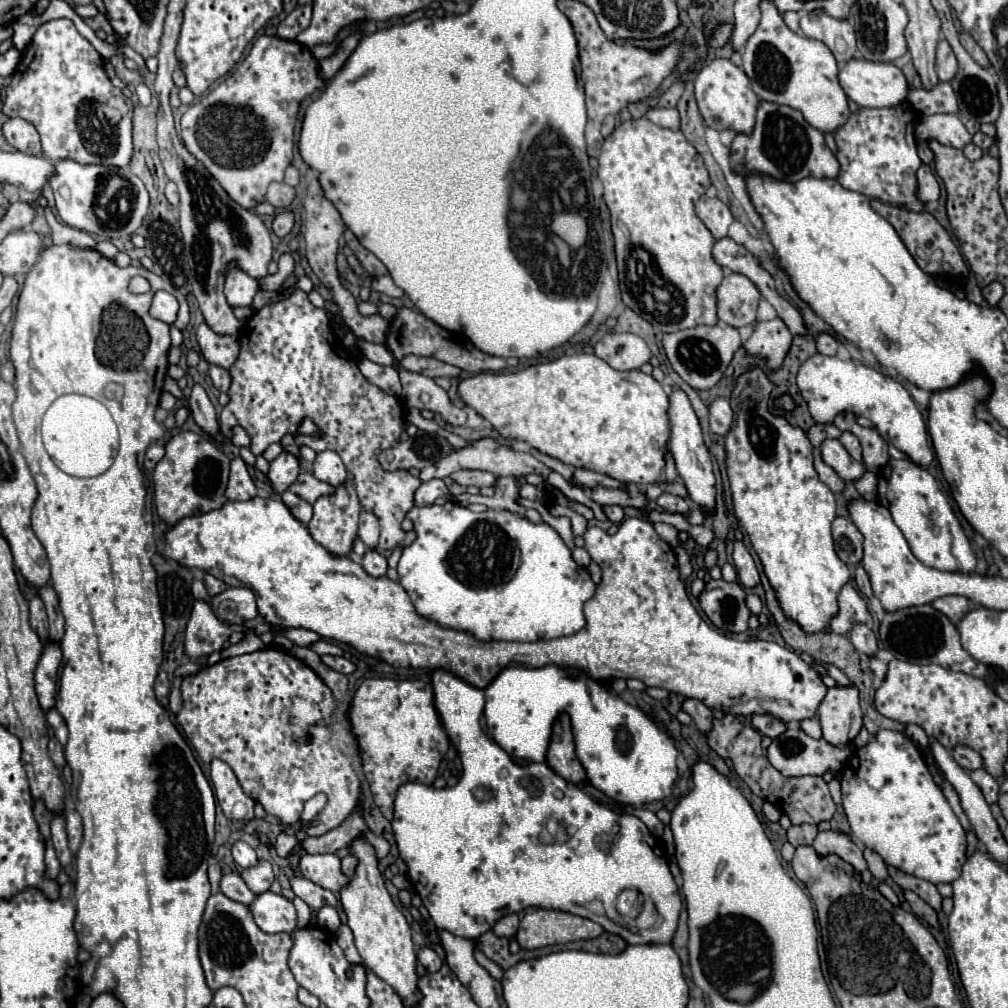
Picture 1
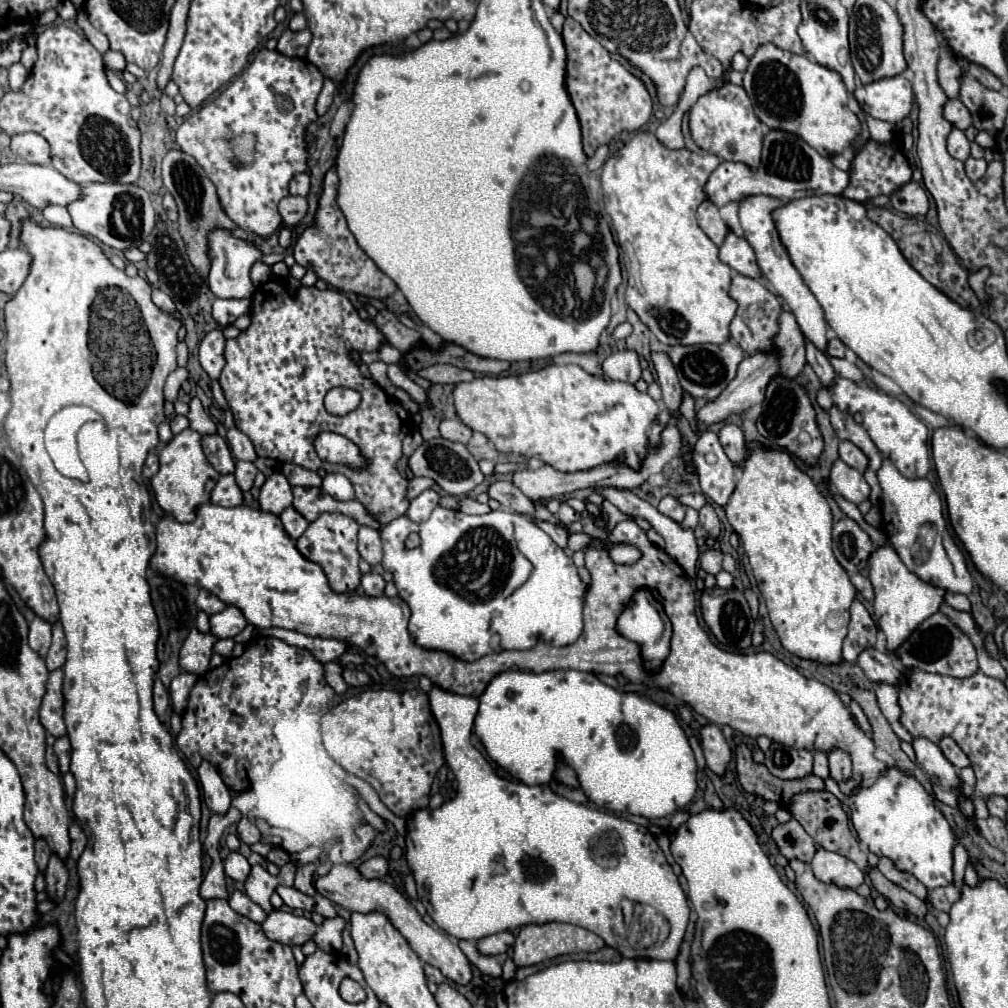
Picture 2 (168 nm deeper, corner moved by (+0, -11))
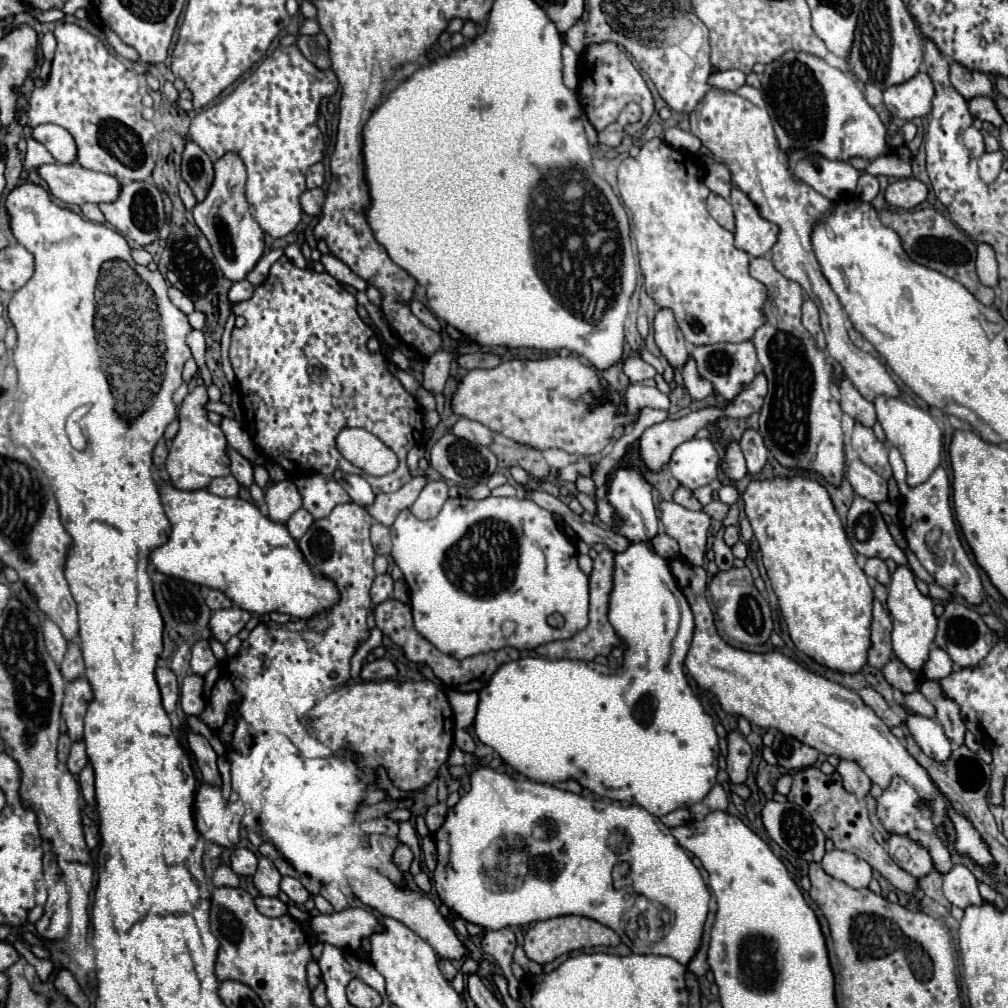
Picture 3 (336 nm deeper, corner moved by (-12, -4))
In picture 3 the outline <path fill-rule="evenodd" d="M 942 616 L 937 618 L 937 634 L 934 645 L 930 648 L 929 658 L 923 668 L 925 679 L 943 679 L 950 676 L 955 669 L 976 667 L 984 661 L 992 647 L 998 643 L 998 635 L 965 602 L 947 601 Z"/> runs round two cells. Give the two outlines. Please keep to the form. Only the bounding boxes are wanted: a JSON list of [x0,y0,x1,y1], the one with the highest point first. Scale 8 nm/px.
[[935,600,998,669],[922,646,956,679]]

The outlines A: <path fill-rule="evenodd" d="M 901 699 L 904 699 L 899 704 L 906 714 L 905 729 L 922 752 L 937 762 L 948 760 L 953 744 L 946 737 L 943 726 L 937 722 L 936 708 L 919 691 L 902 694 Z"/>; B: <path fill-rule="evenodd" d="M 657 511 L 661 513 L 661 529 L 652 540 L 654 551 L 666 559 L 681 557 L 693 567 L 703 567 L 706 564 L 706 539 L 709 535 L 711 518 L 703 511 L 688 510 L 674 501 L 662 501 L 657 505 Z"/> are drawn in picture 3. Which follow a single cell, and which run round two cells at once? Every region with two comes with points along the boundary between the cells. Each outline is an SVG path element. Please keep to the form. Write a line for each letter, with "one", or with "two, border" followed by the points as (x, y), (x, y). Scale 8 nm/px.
A: two, border (905, 711), (909, 710), (913, 713), (920, 713), (936, 719)
B: two, border (661, 529), (677, 541), (680, 556)

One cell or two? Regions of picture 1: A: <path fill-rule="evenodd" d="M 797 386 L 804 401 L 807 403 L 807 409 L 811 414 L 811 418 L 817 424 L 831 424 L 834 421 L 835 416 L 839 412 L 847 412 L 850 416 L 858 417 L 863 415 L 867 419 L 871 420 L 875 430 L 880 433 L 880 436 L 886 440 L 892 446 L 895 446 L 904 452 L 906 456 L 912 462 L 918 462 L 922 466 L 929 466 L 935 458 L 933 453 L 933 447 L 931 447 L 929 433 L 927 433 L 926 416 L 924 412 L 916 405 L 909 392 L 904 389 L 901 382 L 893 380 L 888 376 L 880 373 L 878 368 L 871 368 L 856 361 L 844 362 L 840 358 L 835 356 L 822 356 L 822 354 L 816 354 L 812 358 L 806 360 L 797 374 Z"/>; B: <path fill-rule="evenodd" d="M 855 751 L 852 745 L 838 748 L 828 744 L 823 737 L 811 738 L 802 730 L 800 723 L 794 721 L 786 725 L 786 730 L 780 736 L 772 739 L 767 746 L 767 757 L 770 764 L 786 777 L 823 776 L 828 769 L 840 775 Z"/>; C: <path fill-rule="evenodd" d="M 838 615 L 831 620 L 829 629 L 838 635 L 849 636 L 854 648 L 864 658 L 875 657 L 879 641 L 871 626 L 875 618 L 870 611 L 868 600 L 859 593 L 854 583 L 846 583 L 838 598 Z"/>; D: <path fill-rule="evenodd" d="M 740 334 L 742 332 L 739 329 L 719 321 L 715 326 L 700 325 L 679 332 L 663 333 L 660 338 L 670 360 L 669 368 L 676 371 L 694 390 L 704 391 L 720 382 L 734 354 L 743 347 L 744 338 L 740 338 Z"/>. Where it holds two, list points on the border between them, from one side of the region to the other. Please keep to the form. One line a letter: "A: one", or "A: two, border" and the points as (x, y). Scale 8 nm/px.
A: one
B: one
C: two, border (870, 626), (858, 622), (848, 632), (849, 635)
D: one

